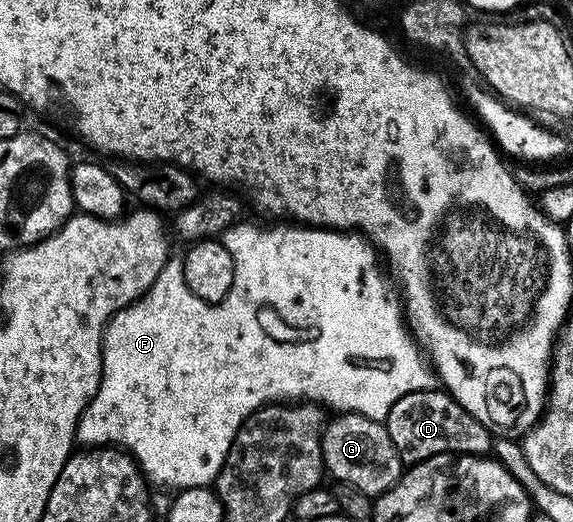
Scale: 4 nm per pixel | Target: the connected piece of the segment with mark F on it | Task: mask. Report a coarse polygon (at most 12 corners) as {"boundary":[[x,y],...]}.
{"boundary":[[234,224],[102,334],[79,445],[214,482],[258,408],[435,373],[354,230]]}

